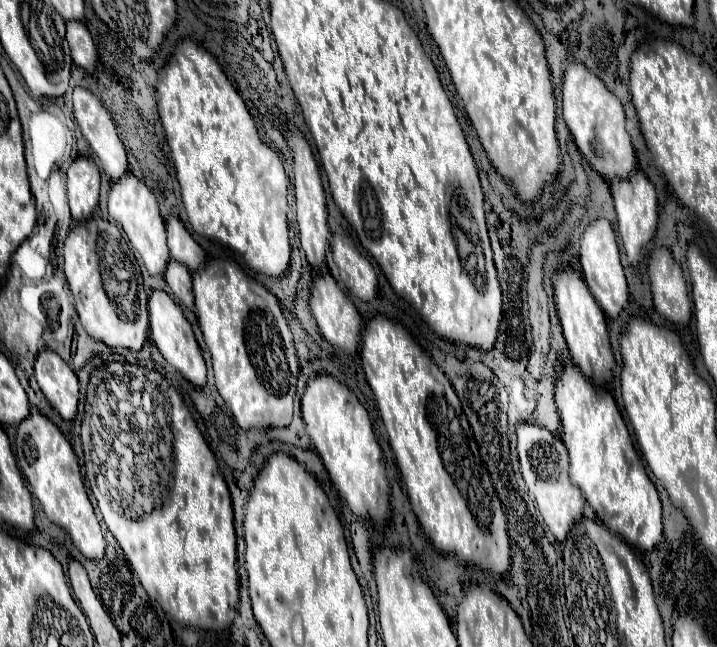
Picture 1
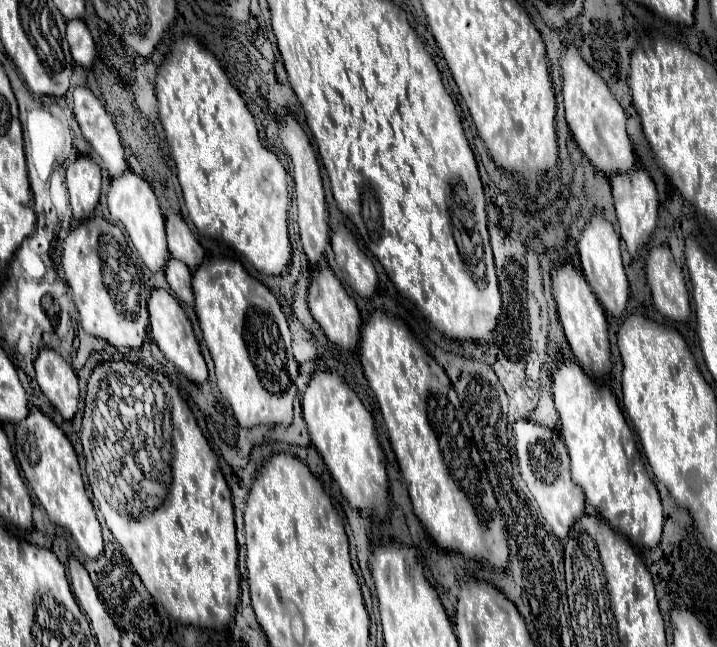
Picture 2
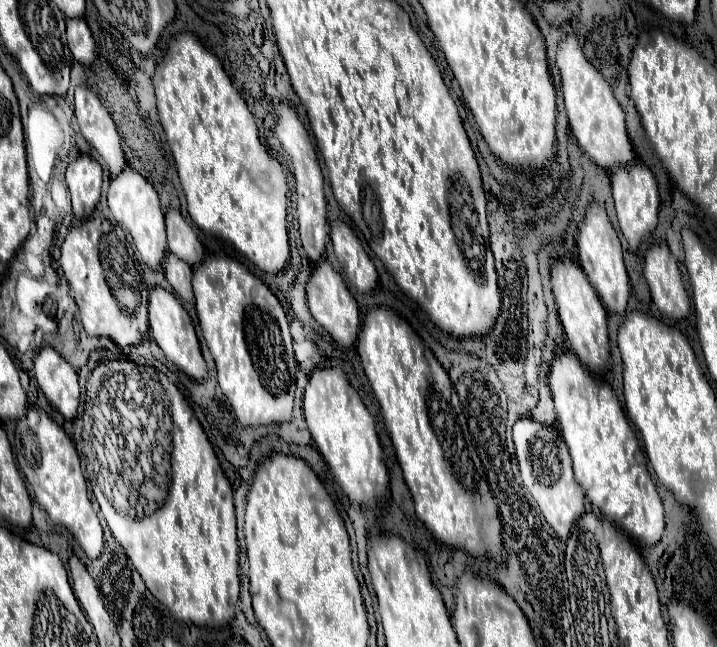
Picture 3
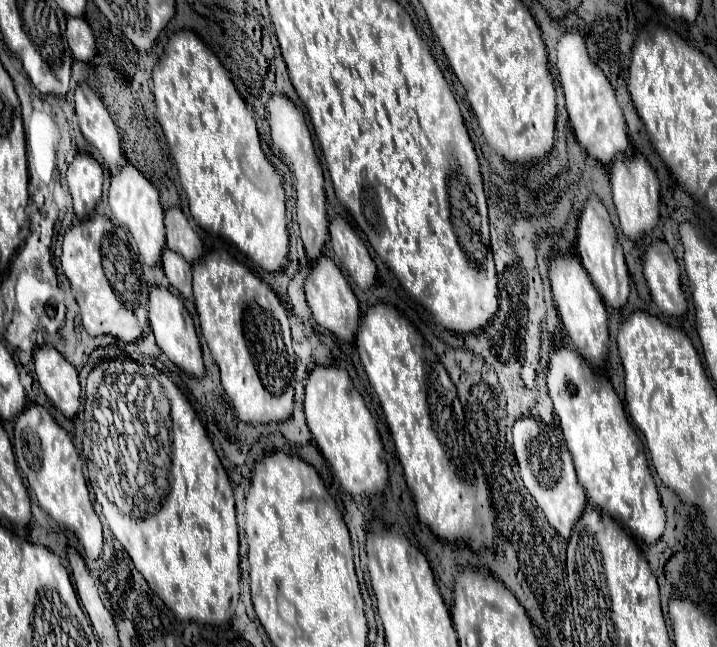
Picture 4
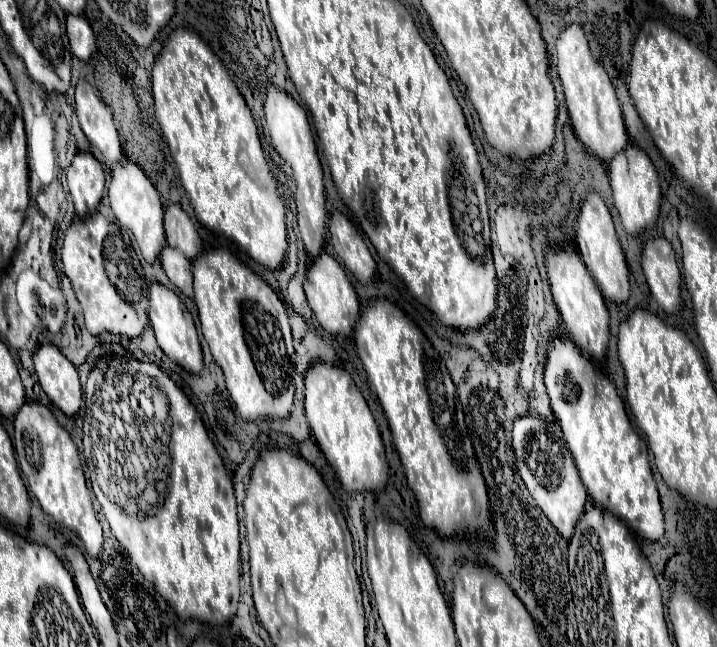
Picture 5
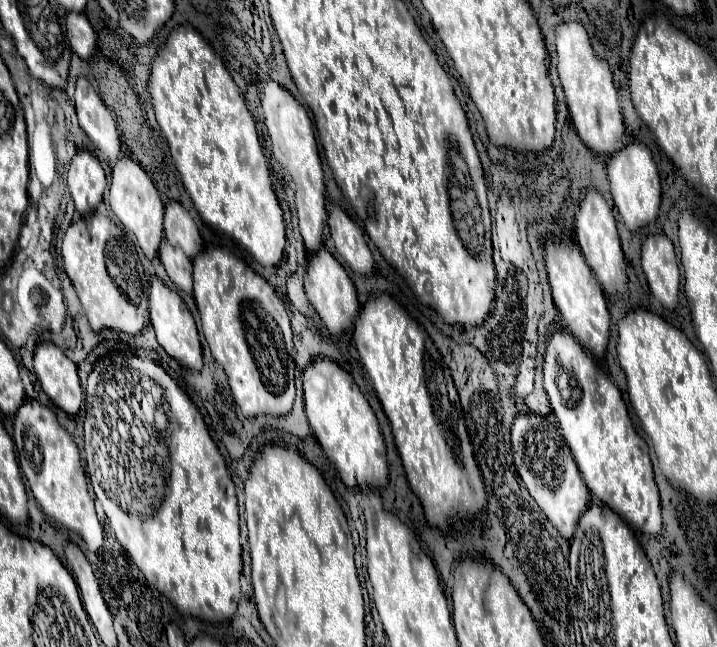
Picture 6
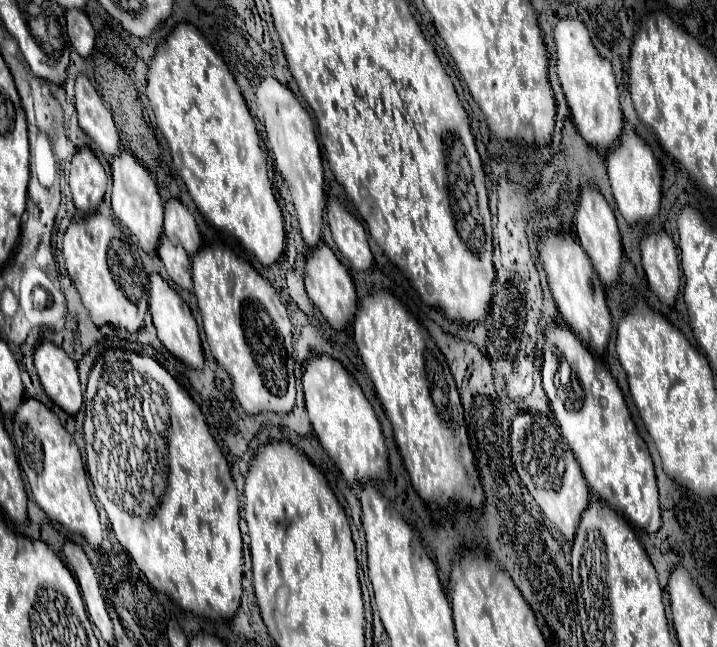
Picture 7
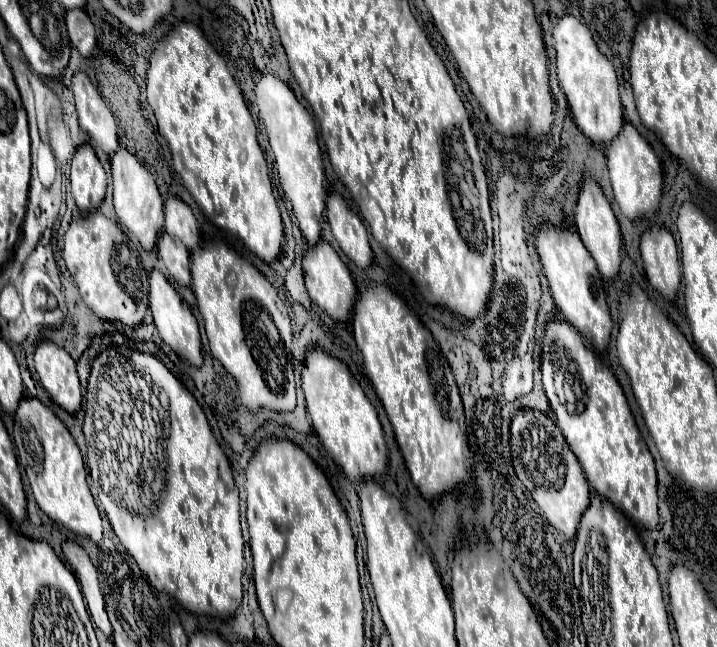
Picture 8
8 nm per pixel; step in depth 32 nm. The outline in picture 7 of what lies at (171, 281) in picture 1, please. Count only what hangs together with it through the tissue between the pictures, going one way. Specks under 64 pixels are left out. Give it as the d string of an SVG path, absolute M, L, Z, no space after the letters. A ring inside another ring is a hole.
M166 236L160 240L158 256L164 262L168 276L184 290L192 290L192 262L180 244L172 244Z

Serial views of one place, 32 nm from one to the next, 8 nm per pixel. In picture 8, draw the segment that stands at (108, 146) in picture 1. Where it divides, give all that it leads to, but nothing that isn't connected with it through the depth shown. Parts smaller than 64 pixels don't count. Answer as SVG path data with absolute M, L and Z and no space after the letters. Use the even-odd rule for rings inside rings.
M76 72L72 78L76 112L80 120L80 128L110 156L116 152L118 130L110 108L104 104L96 86L84 72Z

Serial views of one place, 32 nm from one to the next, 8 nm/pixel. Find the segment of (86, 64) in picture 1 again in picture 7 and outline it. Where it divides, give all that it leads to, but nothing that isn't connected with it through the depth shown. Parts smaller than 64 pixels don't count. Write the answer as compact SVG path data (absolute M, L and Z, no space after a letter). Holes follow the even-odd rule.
M68 10L66 12L66 32L70 38L72 48L82 56L88 58L94 50L96 32L82 10Z

